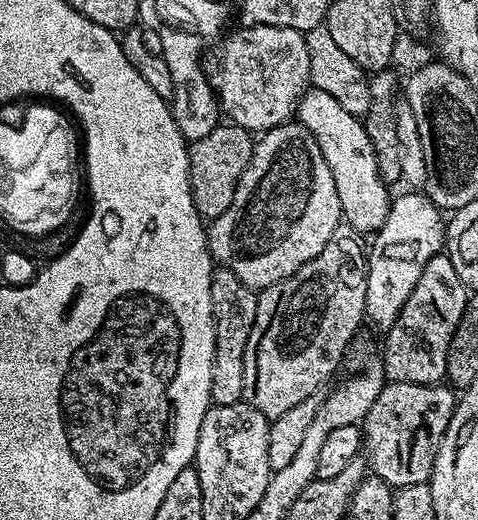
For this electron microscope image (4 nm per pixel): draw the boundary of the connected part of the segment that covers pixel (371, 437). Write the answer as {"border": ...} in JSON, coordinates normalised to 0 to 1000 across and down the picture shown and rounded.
{"border":[[[812,735],[805,738],[795,750],[787,773],[778,773],[778,788],[770,788],[770,796],[753,817],[757,858],[772,906],[803,927],[812,927],[816,937],[826,942],[893,929],[908,902],[916,860],[937,827],[937,812],[950,794],[952,775],[952,748],[931,737],[856,738],[837,735],[828,738]]]}

